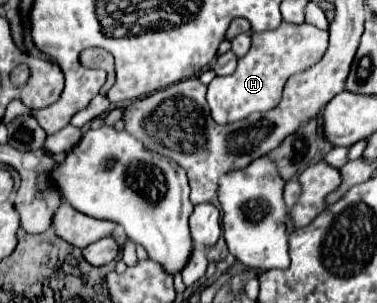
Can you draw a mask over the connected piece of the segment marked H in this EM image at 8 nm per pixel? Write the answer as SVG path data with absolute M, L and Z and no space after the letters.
M282 22L278 26L278 30L270 30L264 34L252 34L252 46L250 52L242 58L238 58L238 66L230 76L216 76L210 84L208 84L208 106L212 110L212 118L216 122L236 122L240 118L246 118L252 112L266 112L278 106L280 96L282 96L282 88L286 84L286 80L298 72L308 70L310 66L314 66L326 52L328 48L328 32L326 30L318 30L312 24L286 24Z

